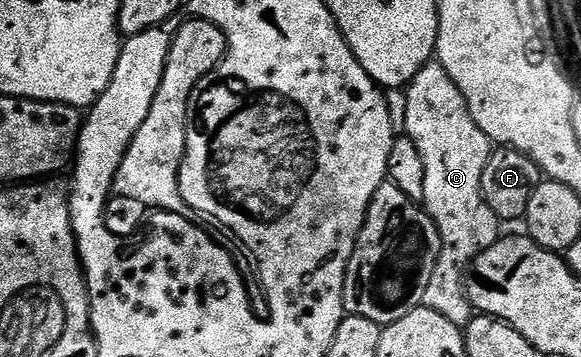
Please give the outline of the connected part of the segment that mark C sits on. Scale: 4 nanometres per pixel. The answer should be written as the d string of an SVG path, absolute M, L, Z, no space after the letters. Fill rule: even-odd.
M429 62L422 70L418 70L411 84L407 85L406 91L408 97L404 132L411 136L426 162L426 186L422 207L436 224L440 235L438 262L434 266L434 274L430 274L430 283L426 285L423 307L434 310L434 314L442 314L446 322L454 322L456 328L463 330L474 315L473 306L464 293L464 274L474 262L474 258L478 258L482 250L489 248L502 236L502 221L494 214L494 210L490 210L482 194L482 170L486 170L486 162L492 156L494 145L480 129L478 122L474 122L466 106L466 98L462 90L458 90L454 78L450 78L450 74L446 74L446 70L438 62Z

